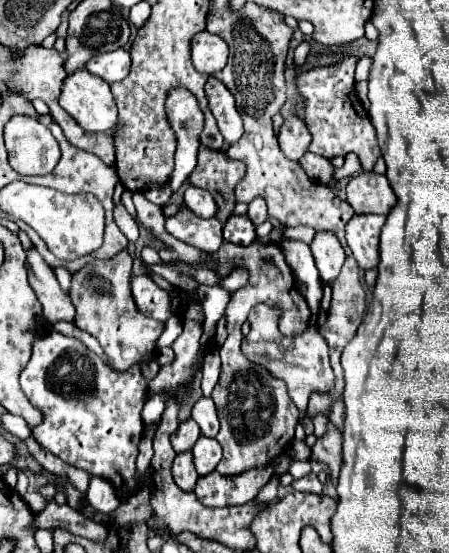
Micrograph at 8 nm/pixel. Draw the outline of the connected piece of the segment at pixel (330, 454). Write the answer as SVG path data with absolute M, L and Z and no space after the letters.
M328 420L328 430L326 436L318 438L312 450L320 450L318 452L318 462L324 462L330 470L330 478L336 484L338 478L338 470L340 470L340 462L342 462L342 438L340 438L340 430Z

